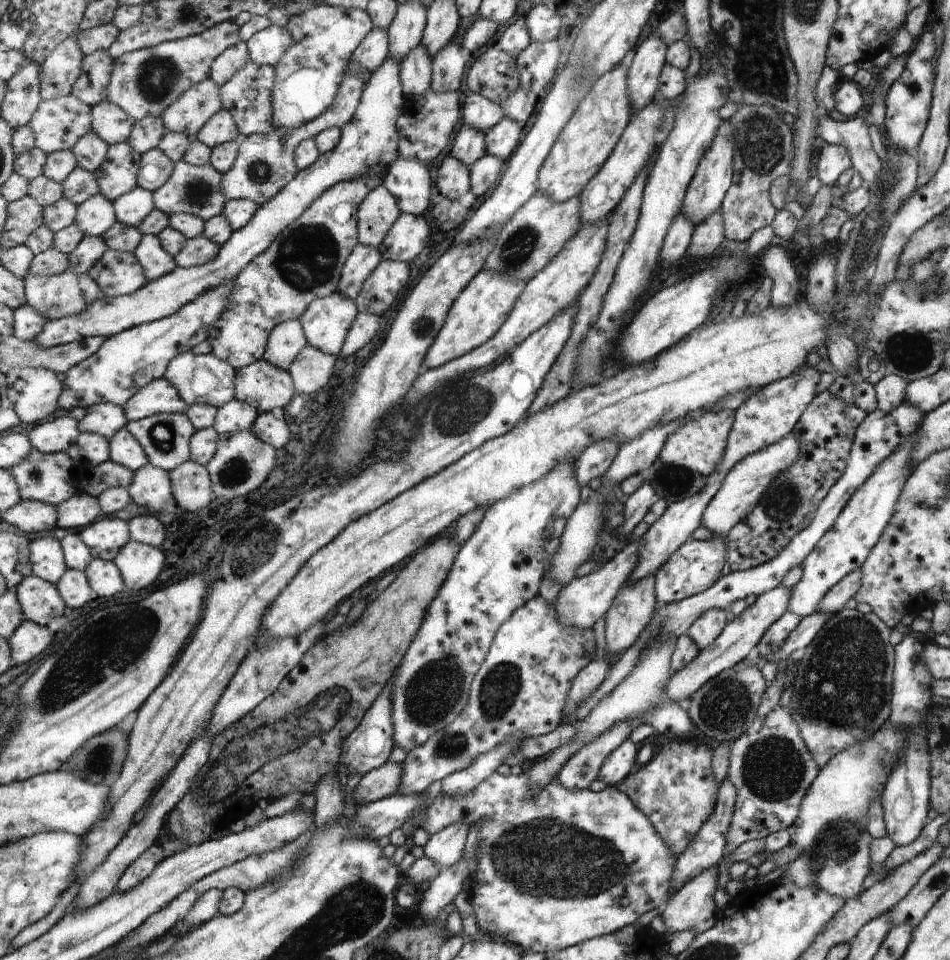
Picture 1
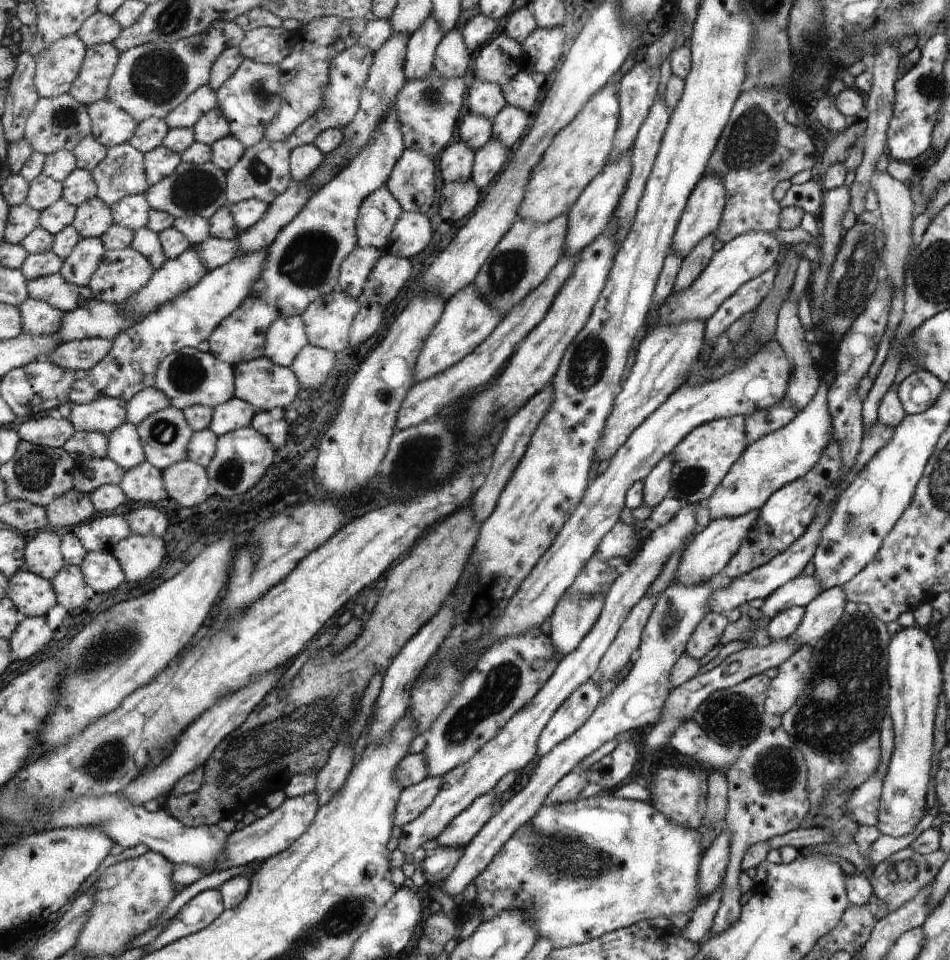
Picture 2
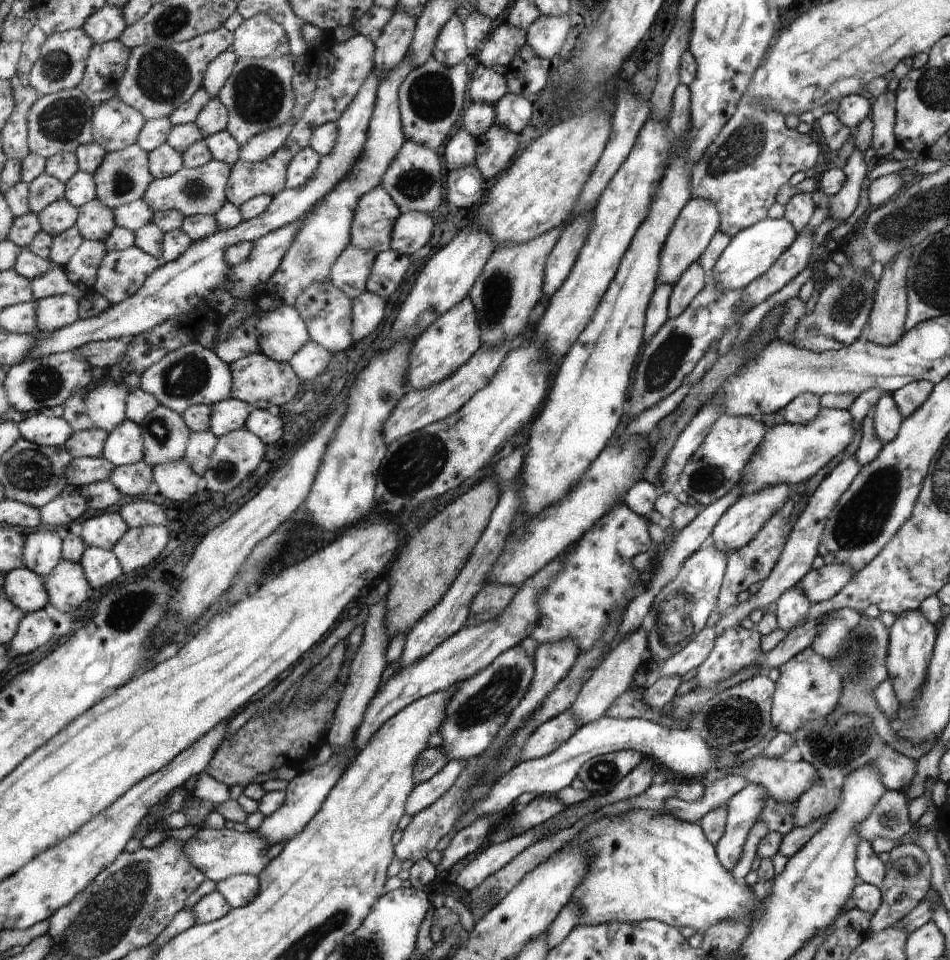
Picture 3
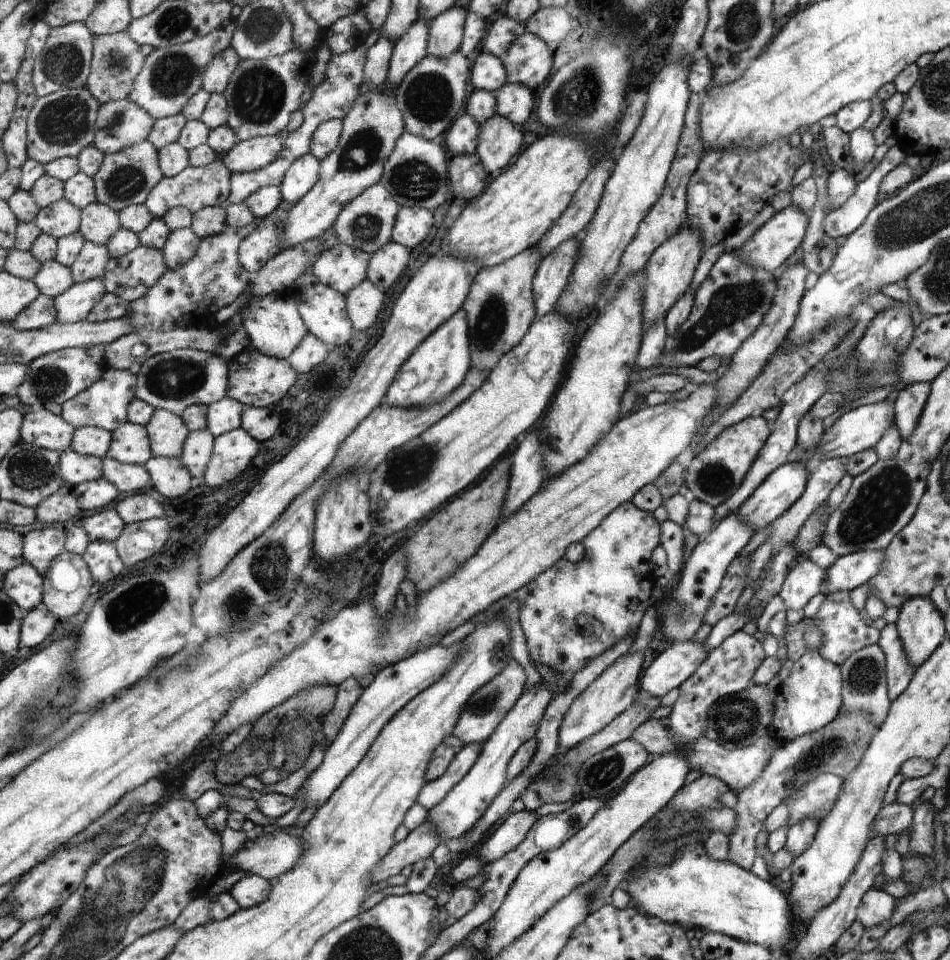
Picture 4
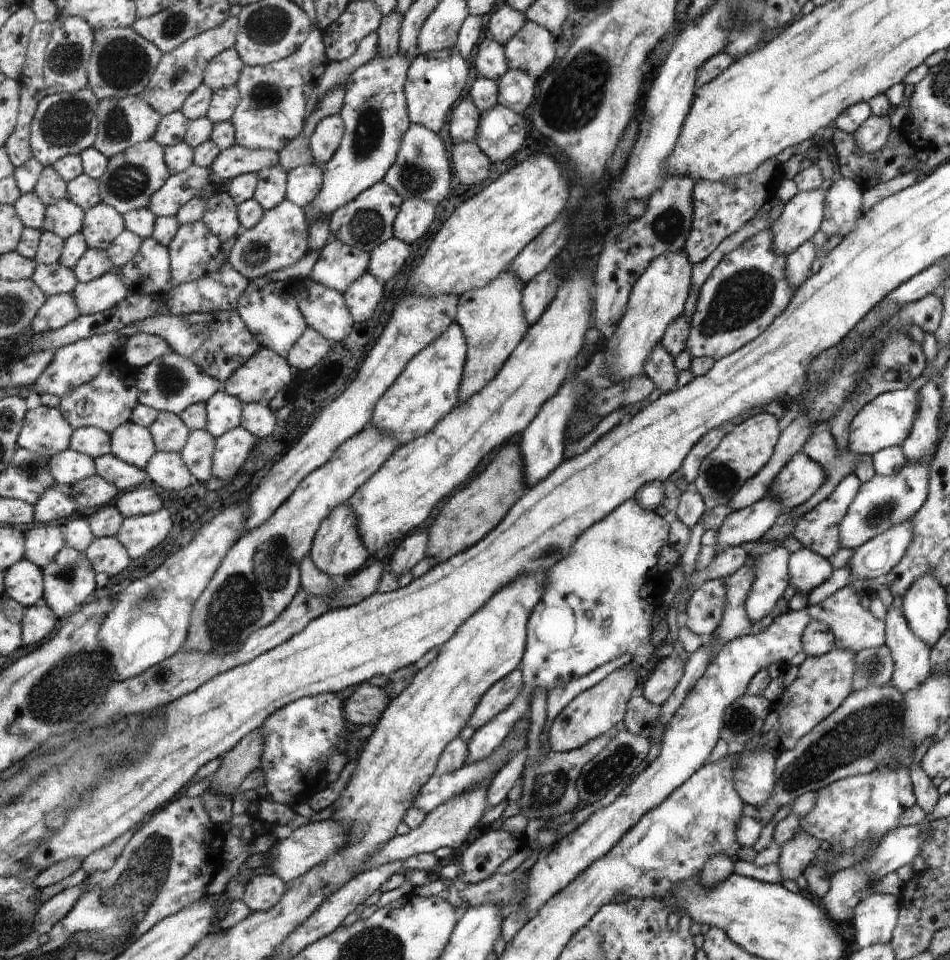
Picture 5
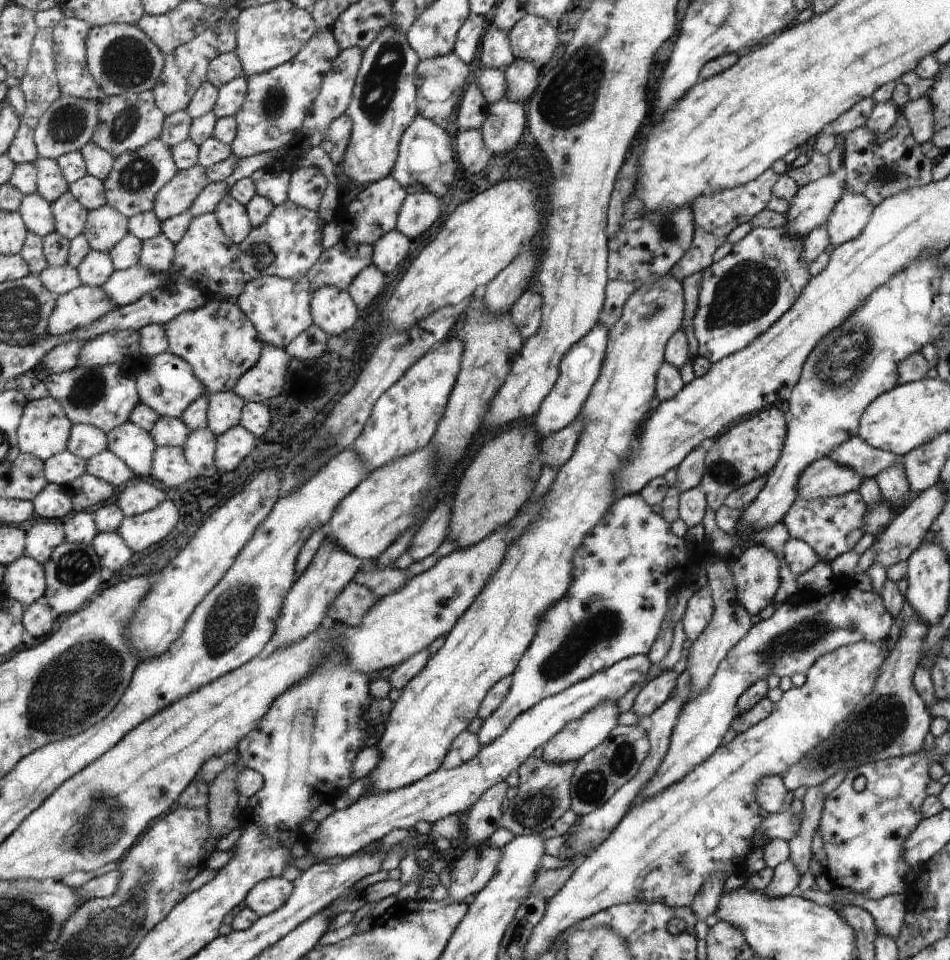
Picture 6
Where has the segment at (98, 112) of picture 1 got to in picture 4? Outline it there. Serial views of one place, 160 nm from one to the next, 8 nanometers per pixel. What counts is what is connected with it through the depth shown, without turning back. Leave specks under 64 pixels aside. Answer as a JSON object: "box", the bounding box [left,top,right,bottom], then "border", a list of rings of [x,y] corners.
{"box":[94,98,157,155],"border":[[[125,98],[102,105],[97,123],[98,134],[94,146],[107,155],[146,142],[157,120],[149,110]]]}

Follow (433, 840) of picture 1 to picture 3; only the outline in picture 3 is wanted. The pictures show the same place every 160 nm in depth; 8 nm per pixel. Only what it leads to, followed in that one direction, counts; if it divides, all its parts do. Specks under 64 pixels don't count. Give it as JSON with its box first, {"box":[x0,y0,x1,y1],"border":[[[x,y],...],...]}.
{"box":[456,715,715,830],"border":[[[604,715],[592,722],[580,726],[574,734],[563,742],[554,752],[539,759],[518,762],[506,774],[493,782],[492,789],[480,801],[474,800],[474,806],[468,809],[456,824],[456,830],[470,826],[477,818],[498,816],[501,810],[515,804],[520,794],[534,792],[538,795],[554,795],[565,786],[571,786],[582,765],[598,755],[619,750],[634,749],[644,757],[660,762],[670,768],[677,776],[704,776],[715,765],[714,750],[707,742],[691,729],[670,730],[658,723],[643,718],[613,719]]]}

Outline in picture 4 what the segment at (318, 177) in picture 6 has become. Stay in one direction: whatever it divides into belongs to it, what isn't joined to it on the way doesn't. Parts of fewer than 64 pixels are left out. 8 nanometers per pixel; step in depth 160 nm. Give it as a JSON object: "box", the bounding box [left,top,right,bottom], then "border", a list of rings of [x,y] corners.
{"box":[281,152,320,204],"border":[[[312,152],[296,160],[281,179],[281,195],[284,201],[296,204],[313,186],[319,177],[320,161]]]}

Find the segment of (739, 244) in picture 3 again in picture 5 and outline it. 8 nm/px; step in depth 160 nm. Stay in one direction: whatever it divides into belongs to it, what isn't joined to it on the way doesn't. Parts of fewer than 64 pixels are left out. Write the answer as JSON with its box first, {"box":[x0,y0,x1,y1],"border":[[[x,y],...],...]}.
{"box":[769,188,826,255],"border":[[[818,188],[813,191],[798,191],[794,198],[785,203],[782,214],[769,226],[778,255],[789,255],[796,249],[800,249],[821,229],[822,221],[825,218],[825,202],[826,191]]]}

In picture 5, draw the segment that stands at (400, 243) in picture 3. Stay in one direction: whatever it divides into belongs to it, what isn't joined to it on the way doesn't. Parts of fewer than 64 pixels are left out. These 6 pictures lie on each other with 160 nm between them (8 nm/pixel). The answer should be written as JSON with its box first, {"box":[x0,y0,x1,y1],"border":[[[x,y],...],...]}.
{"box":[393,198,434,244],"border":[[[419,198],[404,200],[393,222],[393,236],[412,244],[422,238],[434,220],[434,208]]]}

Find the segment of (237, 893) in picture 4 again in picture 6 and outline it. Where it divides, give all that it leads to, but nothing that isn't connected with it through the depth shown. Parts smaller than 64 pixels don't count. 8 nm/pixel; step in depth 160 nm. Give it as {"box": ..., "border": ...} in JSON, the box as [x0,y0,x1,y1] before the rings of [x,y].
{"box":[244,877,292,917],"border":[[[270,877],[265,881],[260,881],[248,894],[244,906],[253,910],[259,917],[263,917],[284,906],[292,894],[292,881],[283,877]]]}

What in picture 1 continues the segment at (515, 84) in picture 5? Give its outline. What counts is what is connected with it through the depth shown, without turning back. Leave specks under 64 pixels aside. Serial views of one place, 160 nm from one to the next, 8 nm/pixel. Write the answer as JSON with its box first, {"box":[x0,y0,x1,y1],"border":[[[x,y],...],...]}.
{"box":[485,117,522,161],"border":[[[508,117],[498,122],[485,134],[485,145],[488,154],[505,161],[512,156],[514,148],[520,142],[522,130],[518,128],[518,123]]]}

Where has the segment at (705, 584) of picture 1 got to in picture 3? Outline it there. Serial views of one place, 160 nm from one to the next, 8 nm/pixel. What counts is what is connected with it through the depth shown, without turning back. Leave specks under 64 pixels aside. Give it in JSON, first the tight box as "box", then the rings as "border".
{"box":[711,484,792,554],"border":[[[777,484],[766,487],[760,492],[740,497],[714,525],[711,541],[716,544],[720,552],[726,552],[726,554],[744,548],[768,524],[774,514],[784,506],[790,498],[790,494],[792,494],[792,487]]]}

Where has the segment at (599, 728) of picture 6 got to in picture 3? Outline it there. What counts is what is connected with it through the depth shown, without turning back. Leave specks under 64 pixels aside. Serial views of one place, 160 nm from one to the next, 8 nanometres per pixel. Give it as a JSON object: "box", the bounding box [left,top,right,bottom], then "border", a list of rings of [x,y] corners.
{"box":[570,626,647,726],"border":[[[639,626],[638,629],[627,634],[613,649],[610,649],[601,660],[601,663],[593,670],[593,673],[583,682],[576,700],[571,704],[570,712],[577,718],[580,726],[592,722],[605,714],[612,703],[623,692],[630,689],[632,676],[642,666],[642,652],[647,648],[646,629]]]}

